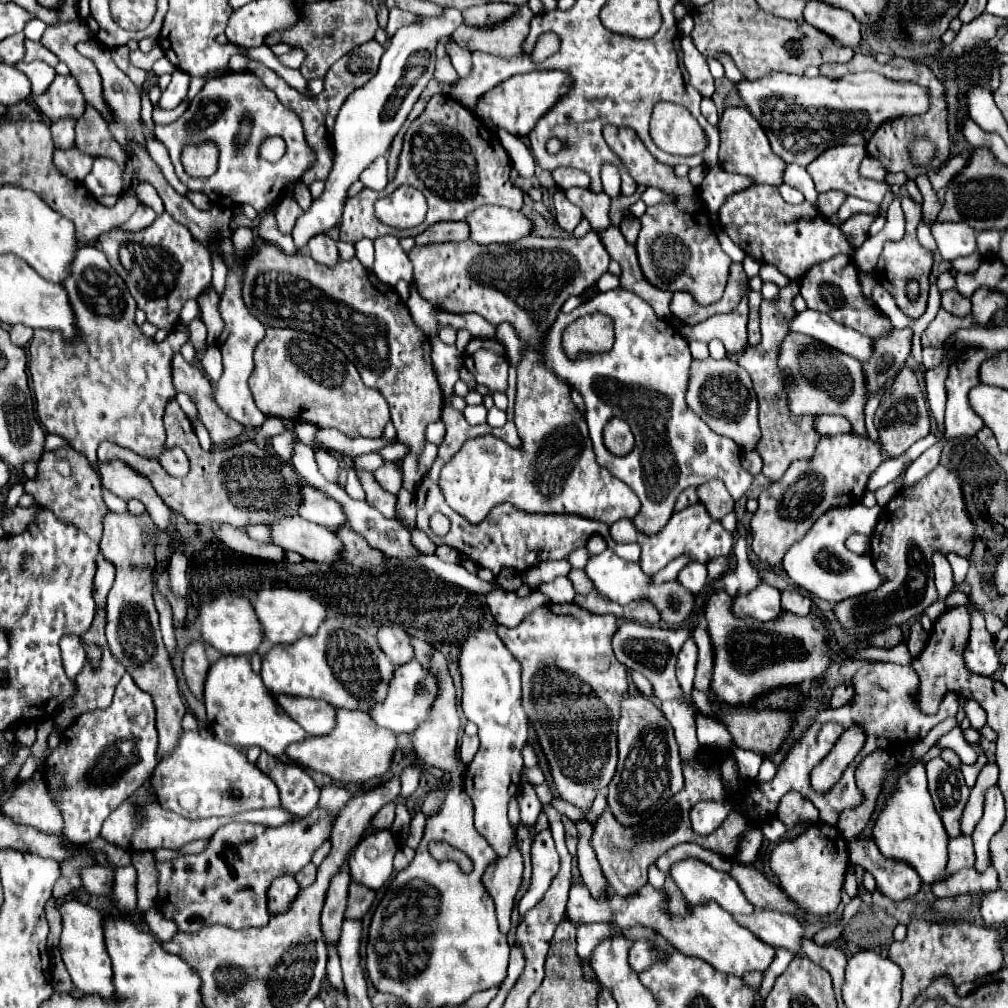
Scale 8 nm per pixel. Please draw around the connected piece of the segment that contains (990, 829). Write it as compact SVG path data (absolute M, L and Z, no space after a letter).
M998 785L990 787L986 791L986 801L984 801L984 815L978 821L972 839L974 839L974 849L976 849L976 869L984 873L990 867L990 839L1000 831L1002 823L1006 817L1005 801L998 789Z

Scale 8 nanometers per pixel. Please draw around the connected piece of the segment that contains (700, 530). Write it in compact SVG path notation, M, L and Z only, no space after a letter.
M696 503L696 505L690 505L686 507L684 511L680 513L674 513L670 517L670 521L666 523L666 527L656 533L656 535L640 535L636 533L634 529L634 523L630 519L622 519L622 521L616 521L612 527L612 537L618 541L618 543L638 543L642 547L642 557L640 557L640 567L646 575L654 575L658 573L660 569L664 569L672 559L676 559L678 555L682 553L690 553L694 557L694 561L710 561L712 557L718 557L718 555L730 555L732 551L732 545L734 545L733 533L728 533L720 521L714 521L706 509Z

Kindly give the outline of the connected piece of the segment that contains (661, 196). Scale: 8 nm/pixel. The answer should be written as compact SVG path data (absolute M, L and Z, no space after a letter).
M649 187L641 196L641 200L644 201L647 207L654 206L656 204L667 204L673 199L673 196L666 194L658 188Z

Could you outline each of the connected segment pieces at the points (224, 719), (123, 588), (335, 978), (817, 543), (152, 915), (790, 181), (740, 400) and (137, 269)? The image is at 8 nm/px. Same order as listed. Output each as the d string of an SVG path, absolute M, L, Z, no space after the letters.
M246 655L220 657L216 663L212 663L206 677L204 703L210 727L222 743L242 749L256 745L274 757L282 757L288 745L308 739L306 731L292 717L288 717L278 705L276 697L270 695L262 683L262 677L252 671L250 659Z
M108 511L104 519L104 537L100 541L100 551L108 561L114 563L116 567L116 581L108 593L108 603L106 603L106 639L108 647L118 663L124 665L126 673L134 679L134 683L150 693L154 697L156 705L156 729L160 735L158 741L158 761L174 751L174 745L178 745L178 737L182 733L182 717L186 713L184 699L180 697L178 685L176 685L176 675L170 665L166 647L162 643L162 633L158 625L158 611L154 607L154 597L152 597L152 573L156 569L156 555L154 555L154 533L156 525L150 521L150 515L144 511L140 515L128 515L128 513L114 513Z
M327 943L326 946L328 954L328 962L326 967L327 979L332 985L334 985L334 987L336 987L336 989L340 989L342 993L346 993L346 989L344 989L344 983L342 980L343 974L339 956L333 945Z
M862 503L834 507L834 509L826 511L822 517L816 519L812 529L806 533L806 537L802 541L798 541L796 545L792 545L790 551L786 553L782 565L784 565L784 571L788 573L788 577L804 591L816 595L818 599L830 601L830 603L844 601L848 597L860 597L862 593L872 593L874 589L878 589L878 585L882 585L882 581L886 581L886 577L882 577L874 569L872 557L856 555L856 553L848 551L844 541L848 535L854 533L872 534L880 519L880 511L882 509L878 505L868 509Z
M152 907L150 911L144 913L144 923L148 925L150 933L152 933L158 941L162 941L162 943L164 943L164 941L170 941L170 939L174 937L174 933L178 931L172 921L166 921L166 917L164 917L164 919L160 917L160 913L156 911L156 907Z
M788 165L786 175L784 175L784 183L790 185L790 187L794 187L794 189L798 189L798 191L802 191L804 197L806 197L806 201L810 205L814 205L814 207L818 205L818 191L814 189L814 183L808 177L808 173L806 173L804 167L800 167L800 165Z
M706 357L702 361L692 361L690 369L690 385L686 393L686 401L694 413L698 413L712 431L718 435L730 437L742 449L752 451L760 441L758 427L758 399L752 389L750 375L732 359L712 359Z
M168 213L156 217L152 225L140 229L138 233L126 233L116 227L98 237L94 247L108 257L108 263L124 279L148 321L160 329L172 331L180 317L182 295L184 303L188 299L196 299L212 279L208 249L192 237L190 229L174 221Z

